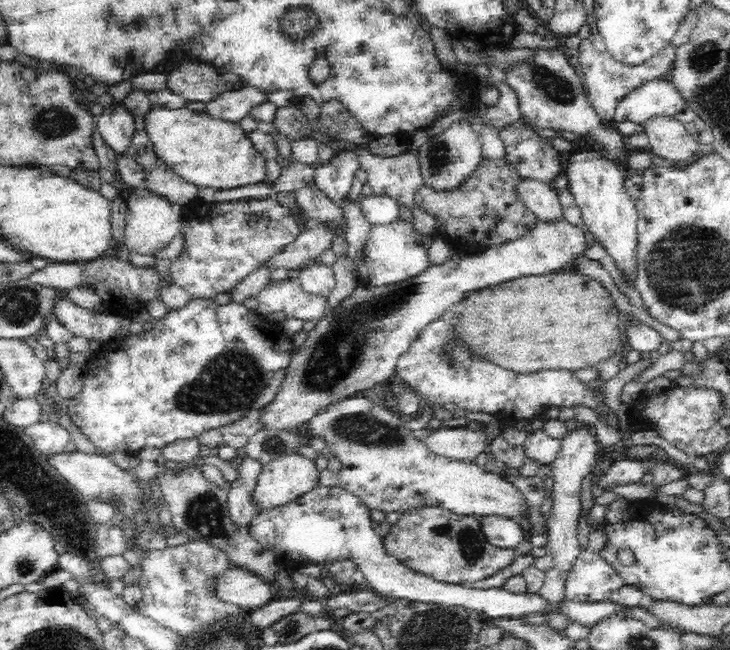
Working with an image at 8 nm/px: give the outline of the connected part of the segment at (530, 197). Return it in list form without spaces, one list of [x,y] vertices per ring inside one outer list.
[[[520,178],[514,185],[515,196],[523,202],[538,221],[552,222],[564,216],[562,206],[556,193],[550,185],[529,178]]]

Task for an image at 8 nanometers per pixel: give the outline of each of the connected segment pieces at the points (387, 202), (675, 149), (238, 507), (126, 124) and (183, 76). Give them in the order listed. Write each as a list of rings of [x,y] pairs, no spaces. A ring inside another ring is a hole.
[[[359,195],[359,209],[371,226],[388,225],[399,217],[398,202],[389,196]]]
[[[667,116],[648,117],[642,125],[649,140],[648,150],[650,153],[670,160],[678,167],[691,163],[698,156],[696,151],[696,148],[698,148],[697,140],[678,119]]]
[[[245,455],[237,459],[236,480],[230,482],[227,504],[234,525],[246,527],[257,515],[257,503],[254,499],[254,490],[258,484],[258,476],[262,473],[263,465]]]
[[[115,102],[102,110],[95,126],[106,144],[117,154],[126,153],[131,140],[137,134],[134,115],[122,102]]]
[[[188,58],[181,60],[176,69],[167,74],[167,87],[176,95],[184,98],[186,102],[204,102],[208,104],[220,97],[227,88],[220,73],[208,64],[190,61]]]

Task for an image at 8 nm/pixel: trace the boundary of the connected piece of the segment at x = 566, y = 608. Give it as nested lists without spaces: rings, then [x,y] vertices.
[[[567,599],[560,612],[570,615],[572,622],[594,626],[601,618],[618,615],[622,610],[626,610],[625,606],[618,606],[610,600],[588,604],[587,602],[572,602]]]

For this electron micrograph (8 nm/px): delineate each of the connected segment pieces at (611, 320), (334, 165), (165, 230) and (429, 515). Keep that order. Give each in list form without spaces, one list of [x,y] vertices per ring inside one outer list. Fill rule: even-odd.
[[[577,270],[542,273],[537,277],[520,277],[470,294],[460,304],[466,304],[460,334],[468,346],[494,364],[518,374],[534,374],[543,370],[576,370],[592,368],[610,360],[624,346],[624,314],[616,307],[605,284]]]
[[[341,150],[326,166],[316,168],[315,185],[326,198],[340,204],[350,192],[358,168],[356,155],[349,150]]]
[[[144,186],[126,187],[126,203],[128,203],[127,222],[123,244],[136,254],[156,256],[168,243],[181,233],[181,218],[183,212],[168,202],[164,197],[150,192]]]
[[[418,506],[406,510],[396,523],[391,524],[388,536],[384,536],[383,539],[388,554],[408,569],[450,585],[462,585],[466,582],[479,582],[491,578],[511,566],[516,558],[515,549],[498,548],[488,542],[479,517],[453,514],[439,507]]]

